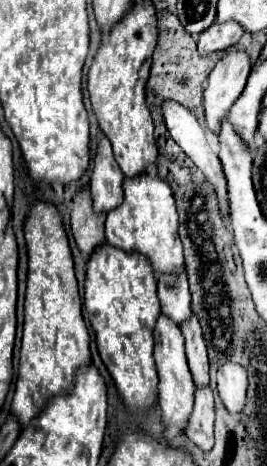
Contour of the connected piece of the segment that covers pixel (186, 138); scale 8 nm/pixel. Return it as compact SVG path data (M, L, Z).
M165 100L163 102L165 124L173 136L173 140L181 146L181 150L193 160L193 164L205 174L205 178L217 188L217 196L221 202L221 212L225 220L229 220L227 208L227 182L221 168L217 154L211 150L203 128L199 126L197 118L177 102Z

